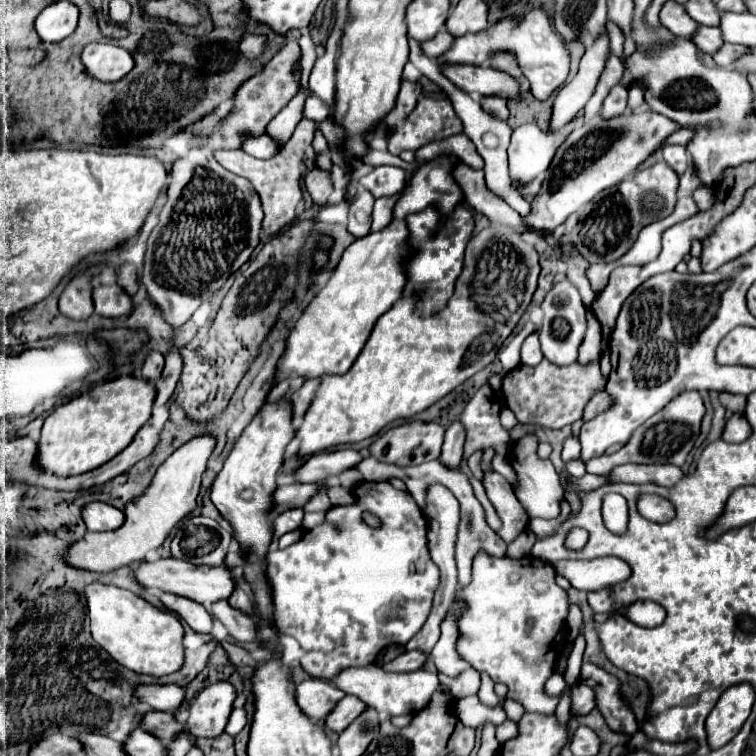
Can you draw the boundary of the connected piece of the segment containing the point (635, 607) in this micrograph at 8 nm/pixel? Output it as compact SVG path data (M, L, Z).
M637 601L625 609L625 615L641 627L657 627L665 619L665 609L653 601Z

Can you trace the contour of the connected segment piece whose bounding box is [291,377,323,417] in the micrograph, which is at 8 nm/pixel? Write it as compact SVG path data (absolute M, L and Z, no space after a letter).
M323 377L307 379L307 381L303 383L303 387L291 395L291 401L293 401L293 415L295 415L295 417L303 415L303 413L309 409L315 391L317 391L317 387L321 385L321 379L323 379Z

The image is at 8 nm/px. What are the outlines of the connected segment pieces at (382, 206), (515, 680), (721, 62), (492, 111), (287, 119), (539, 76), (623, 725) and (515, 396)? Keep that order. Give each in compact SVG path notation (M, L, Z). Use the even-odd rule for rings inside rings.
M399 193L389 197L389 199L377 199L375 201L375 205L373 205L373 223L371 223L373 229L383 229L385 223L391 221L389 217L391 217L391 209L393 209L397 197L399 197Z
M479 551L473 559L473 579L469 585L457 589L455 601L465 599L465 615L461 615L457 627L461 639L457 639L457 653L461 659L471 663L477 671L487 671L495 683L505 683L509 687L507 697L523 703L525 711L551 715L559 703L557 697L543 695L545 681L553 675L553 665L565 643L565 619L567 619L567 593L555 583L553 565L537 559L493 559Z
M723 43L711 57L713 57L713 61L715 61L719 67L731 69L731 67L733 67L733 61L739 59L743 53L745 53L745 47L741 47L741 45Z
M483 97L481 107L483 107L483 111L489 111L489 115L493 115L497 119L507 119L509 117L507 101L501 99L501 97Z
M301 87L299 95L293 97L293 99L289 101L289 105L287 105L283 111L279 111L279 113L271 119L271 123L267 125L269 135L271 135L273 139L277 139L281 145L291 137L293 129L295 129L297 123L303 119L303 117L301 117L301 109L303 109L303 103L305 103L307 95L309 95L309 89L303 89L303 87Z
M533 11L521 19L503 19L483 33L457 37L451 49L445 51L437 59L437 63L439 65L453 65L453 63L455 65L481 65L495 51L511 51L517 57L521 71L531 83L531 93L541 101L547 99L555 89L559 89L559 85L563 85L567 79L569 51L563 47L563 39L553 31L551 21L545 11Z
M583 663L579 681L587 681L595 691L595 707L605 717L611 731L619 731L625 735L635 735L639 731L639 725L635 721L635 715L629 711L629 707L619 699L619 681L599 669L597 665Z
M543 359L535 367L519 365L509 371L503 379L503 397L519 423L537 425L543 429L563 429L565 425L573 425L581 419L587 399L595 391L603 389L603 385L605 379L599 375L599 361L587 365L577 361L569 367L557 367L555 363Z

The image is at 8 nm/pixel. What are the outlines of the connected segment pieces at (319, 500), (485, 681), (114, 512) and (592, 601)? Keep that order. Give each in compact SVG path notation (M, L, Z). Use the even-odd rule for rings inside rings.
M325 481L319 482L321 484L321 492L318 492L313 498L313 503L307 503L303 510L305 512L327 511L332 507L332 504L327 496L327 483Z
M481 673L481 689L479 689L477 695L479 695L481 703L487 705L487 707L495 707L500 702L499 697L493 691L493 681L485 673Z
M95 501L83 507L83 521L89 531L115 531L125 521L125 515L113 505Z
M607 591L587 593L587 601L589 601L589 607L591 607L595 613L607 613L607 611L611 611L611 607L613 607L613 599L609 597Z

